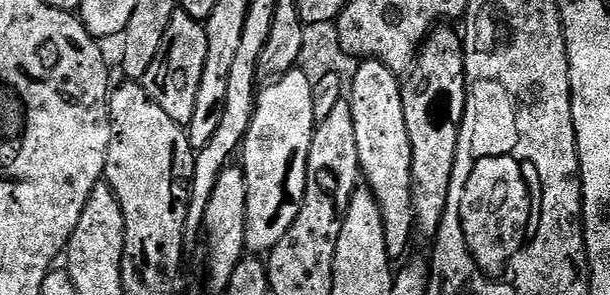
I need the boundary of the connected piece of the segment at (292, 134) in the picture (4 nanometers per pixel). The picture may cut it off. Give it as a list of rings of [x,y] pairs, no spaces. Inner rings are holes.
[[[299,67],[290,69],[281,79],[277,79],[271,85],[262,86],[258,90],[255,98],[255,114],[247,137],[243,140],[241,164],[245,183],[249,187],[245,243],[247,253],[251,255],[270,254],[271,249],[277,247],[281,239],[285,239],[285,231],[293,227],[305,199],[309,147],[313,143],[317,122],[313,115],[313,81],[312,78],[307,78],[301,70],[302,68]]]

